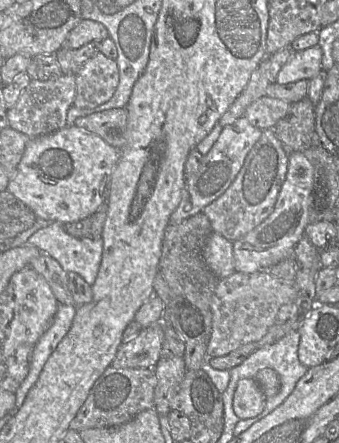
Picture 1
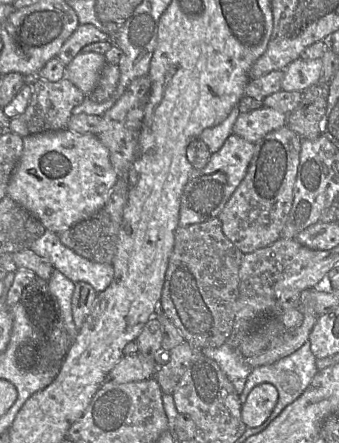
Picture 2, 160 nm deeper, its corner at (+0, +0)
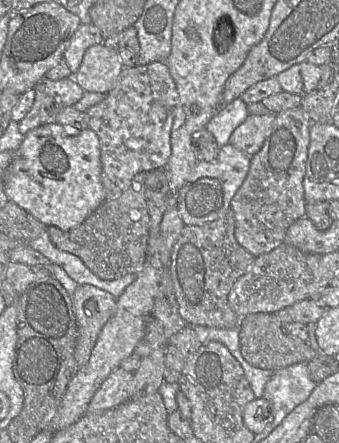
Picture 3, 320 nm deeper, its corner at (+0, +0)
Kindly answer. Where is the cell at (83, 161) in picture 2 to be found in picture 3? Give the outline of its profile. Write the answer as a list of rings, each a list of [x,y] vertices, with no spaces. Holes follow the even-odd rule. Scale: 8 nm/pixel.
[[[51,123],[24,135],[5,173],[5,194],[45,226],[69,231],[106,200],[101,172],[100,143],[94,131],[69,131]]]

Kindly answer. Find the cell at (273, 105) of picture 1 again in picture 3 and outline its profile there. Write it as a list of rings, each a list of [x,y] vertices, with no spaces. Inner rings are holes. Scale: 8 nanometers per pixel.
[[[270,112],[264,115],[249,114],[230,135],[229,143],[252,157],[264,144],[270,134],[275,114]]]

